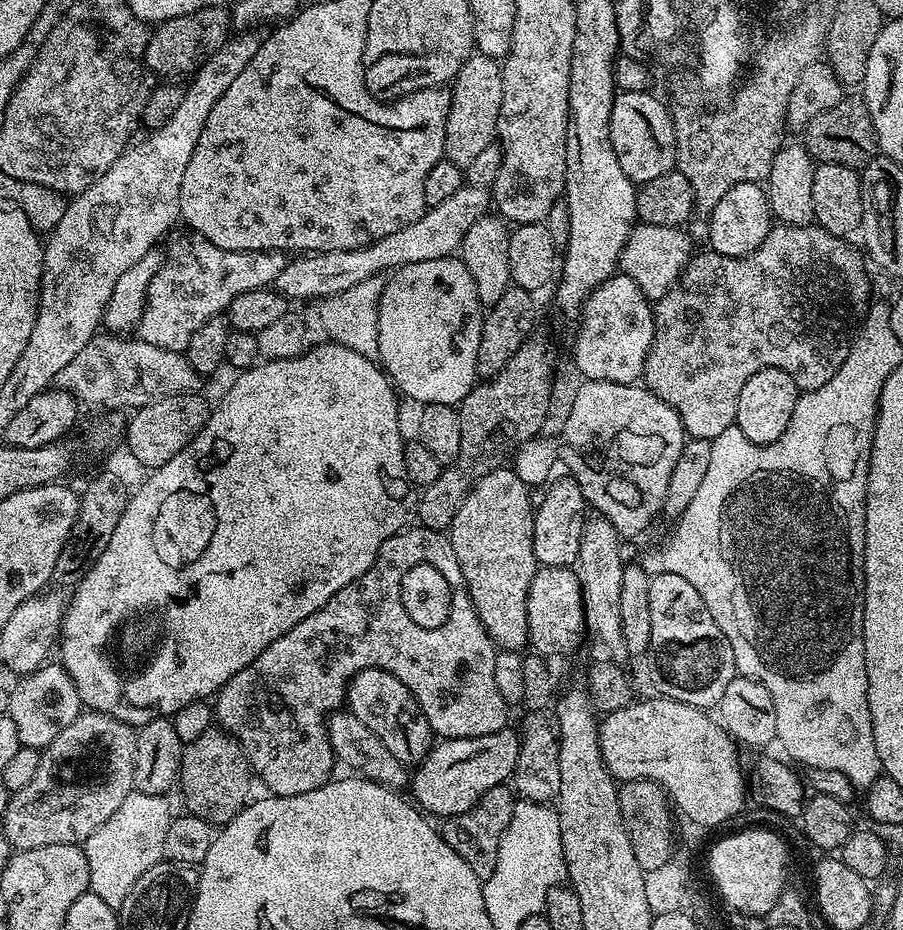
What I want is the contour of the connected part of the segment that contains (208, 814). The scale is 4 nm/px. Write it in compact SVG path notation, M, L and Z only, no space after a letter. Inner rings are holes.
M213 726L206 734L198 734L194 742L183 745L178 788L184 791L185 809L211 826L229 824L249 803L248 776L250 765L240 743L219 727Z

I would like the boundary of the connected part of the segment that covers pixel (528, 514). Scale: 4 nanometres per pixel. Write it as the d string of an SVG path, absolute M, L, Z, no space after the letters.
M497 466L491 472L484 473L482 479L472 487L464 501L458 506L458 510L452 519L450 529L450 539L452 541L452 549L456 555L458 566L462 570L462 578L464 586L467 588L470 598L474 602L474 610L478 614L478 618L482 622L484 629L490 634L492 643L504 650L520 650L528 644L528 623L526 622L526 598L530 590L530 582L534 578L537 570L536 555L534 554L534 500L528 497L530 492L529 485L522 482L522 478L518 478L518 474L513 472L511 467Z

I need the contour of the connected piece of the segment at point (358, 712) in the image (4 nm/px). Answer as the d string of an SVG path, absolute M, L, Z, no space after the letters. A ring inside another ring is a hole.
M367 668L362 670L348 684L348 694L346 697L347 711L357 716L398 758L405 766L418 766L428 757L428 751L432 749L434 743L434 733L426 714L418 706L414 694L405 686L401 680L394 678L386 670L377 668Z

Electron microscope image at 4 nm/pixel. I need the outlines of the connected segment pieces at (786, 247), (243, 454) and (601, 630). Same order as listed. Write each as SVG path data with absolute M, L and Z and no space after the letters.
M815 222L802 226L777 223L768 231L762 244L755 248L749 256L723 256L711 250L697 251L685 265L679 276L679 281L660 300L655 301L652 317L656 333L644 363L642 384L679 414L682 418L684 431L691 439L712 440L718 434L722 434L722 430L735 425L738 394L742 394L742 386L746 386L746 378L750 378L750 374L758 374L758 370L763 368L786 370L786 374L790 374L790 378L794 378L794 382L801 392L818 390L818 386L826 386L826 382L830 382L830 378L834 378L838 366L842 366L842 362L848 357L850 333L853 331L852 315L855 312L863 313L867 309L870 303L868 295L872 292L872 284L868 281L868 272L864 269L865 257L859 247L856 249L854 245L848 243L852 242L843 236L830 234Z
M325 342L317 344L309 352L303 352L301 356L286 358L285 360L257 362L251 368L243 369L237 376L240 377L225 390L224 397L217 404L214 404L214 407L209 411L206 426L202 426L200 433L186 447L178 450L178 454L174 454L174 458L170 458L170 462L166 462L161 468L155 469L149 475L152 477L137 492L135 489L129 495L126 510L122 510L122 518L118 518L118 526L114 526L114 534L110 534L108 541L105 542L103 548L99 549L95 559L91 561L93 564L89 566L88 573L77 582L76 589L72 592L72 600L70 596L64 610L64 620L60 624L60 635L58 637L58 652L60 648L58 660L70 674L70 678L80 695L81 705L87 706L94 712L104 712L107 716L121 720L124 724L141 726L151 722L156 717L171 718L175 712L182 710L182 706L186 706L195 700L211 697L219 692L222 685L231 676L238 674L238 670L242 670L250 662L254 662L254 658L258 658L258 654L262 654L262 650L266 650L266 646L270 646L270 642L274 642L274 638L286 634L286 630L290 630L298 622L302 622L302 618L317 612L330 598L334 598L334 594L338 590L342 590L342 586L350 586L350 582L354 582L364 574L368 567L375 562L376 555L380 553L380 547L396 533L405 531L406 525L409 523L409 521L407 522L408 515L411 517L414 512L414 492L412 496L414 485L412 479L408 477L406 462L404 461L406 436L400 433L400 408L396 405L398 392L392 381L388 379L383 367L375 359L364 357L342 344Z
M592 514L584 521L584 533L580 553L574 568L580 578L580 589L584 594L584 615L587 627L604 643L607 654L613 661L624 662L630 654L626 650L626 638L622 638L622 586L626 559L620 553L622 537L620 531L599 514Z

